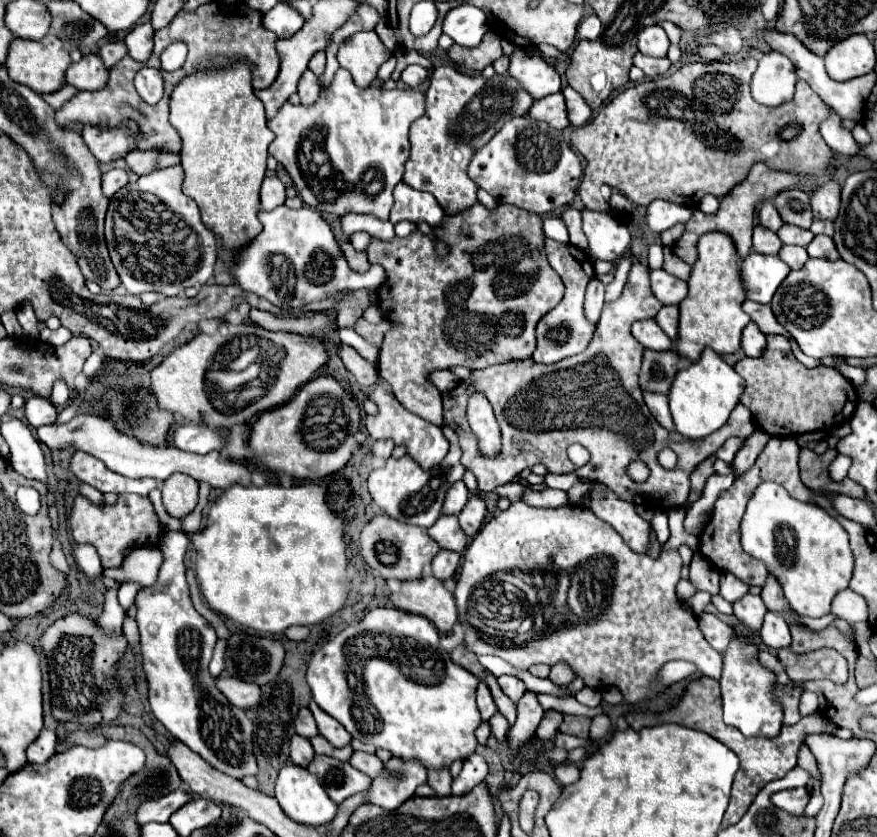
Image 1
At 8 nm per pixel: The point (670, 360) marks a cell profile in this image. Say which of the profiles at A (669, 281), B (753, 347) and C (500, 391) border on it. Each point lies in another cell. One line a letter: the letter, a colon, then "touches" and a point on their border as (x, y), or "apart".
A: apart
B: apart
C: touches (639, 372)

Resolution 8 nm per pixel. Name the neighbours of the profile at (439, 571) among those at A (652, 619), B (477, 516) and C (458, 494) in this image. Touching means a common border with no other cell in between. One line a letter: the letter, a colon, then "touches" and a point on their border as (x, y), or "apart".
A: touches (459, 565)
B: apart
C: apart

